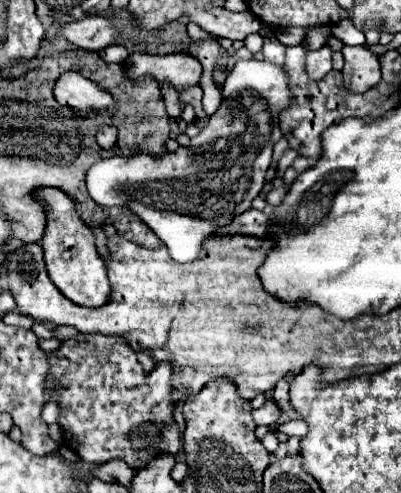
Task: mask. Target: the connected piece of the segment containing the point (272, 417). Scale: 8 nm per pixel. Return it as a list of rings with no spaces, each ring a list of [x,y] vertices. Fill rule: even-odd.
[[[267,400],[265,406],[261,406],[259,410],[253,410],[253,420],[257,426],[271,426],[277,424],[279,420],[279,408],[273,400]]]

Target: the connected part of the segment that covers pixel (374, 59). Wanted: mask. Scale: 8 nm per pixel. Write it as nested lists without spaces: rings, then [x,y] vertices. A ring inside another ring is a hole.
[[[343,46],[343,80],[345,88],[355,94],[367,92],[381,80],[379,56],[371,52],[367,46]]]

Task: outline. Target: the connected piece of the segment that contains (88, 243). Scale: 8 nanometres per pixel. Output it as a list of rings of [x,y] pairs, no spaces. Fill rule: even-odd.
[[[41,188],[37,190],[37,198],[47,208],[47,228],[45,228],[41,246],[45,250],[45,266],[47,266],[49,278],[77,306],[85,306],[85,308],[105,306],[111,296],[107,268],[103,258],[97,252],[95,234],[81,220],[77,212],[77,204],[71,200],[71,196],[65,196],[65,192],[57,188]]]

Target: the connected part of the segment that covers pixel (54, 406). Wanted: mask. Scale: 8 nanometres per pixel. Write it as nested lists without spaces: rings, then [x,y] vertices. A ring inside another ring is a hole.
[[[55,388],[51,392],[51,401],[45,404],[43,407],[43,420],[47,424],[57,423],[57,418],[59,418],[61,409],[57,403],[57,396],[59,396],[59,388]]]

